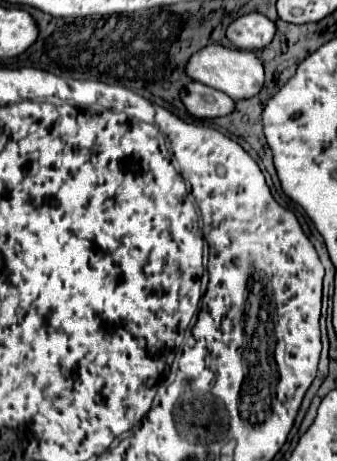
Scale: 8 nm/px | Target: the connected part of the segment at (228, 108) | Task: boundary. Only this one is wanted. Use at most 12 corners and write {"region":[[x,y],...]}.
{"region":[[185,85],[185,109],[199,119],[229,115],[235,101],[207,85]]}

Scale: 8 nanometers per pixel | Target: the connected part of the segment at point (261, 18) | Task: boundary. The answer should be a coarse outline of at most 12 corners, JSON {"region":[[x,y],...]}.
{"region":[[261,13],[237,17],[227,39],[237,49],[263,49],[275,23]]}

